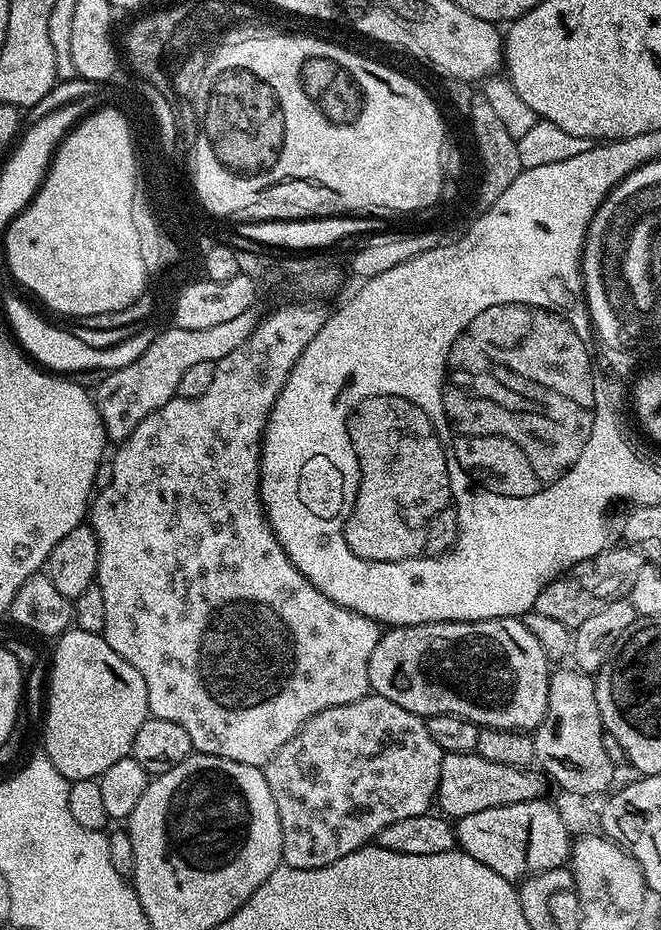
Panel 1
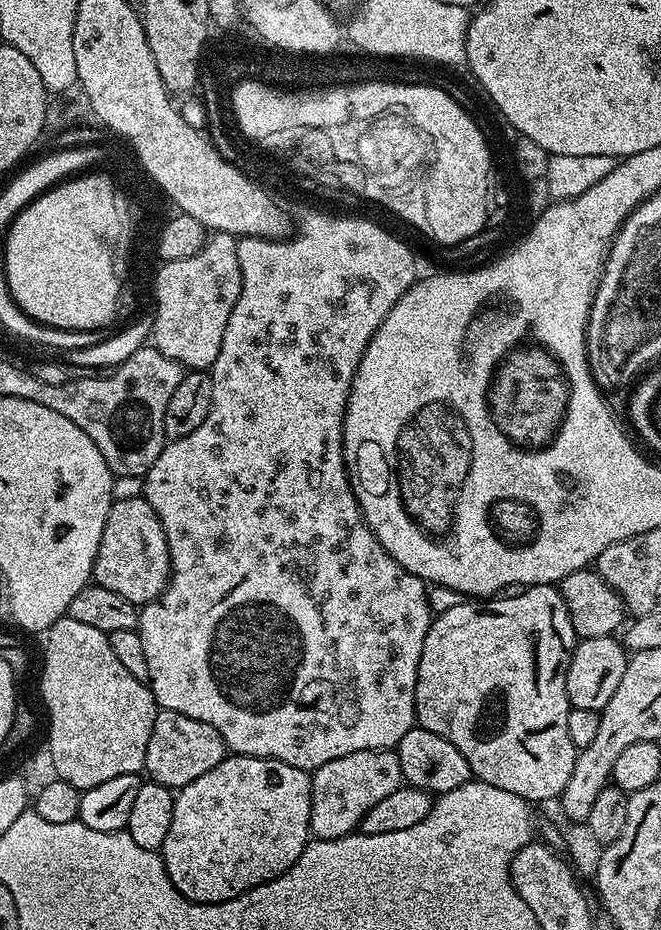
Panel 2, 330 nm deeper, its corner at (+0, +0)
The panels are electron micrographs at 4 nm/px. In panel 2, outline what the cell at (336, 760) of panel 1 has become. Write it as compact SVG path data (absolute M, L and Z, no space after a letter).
M380 748L377 752L358 750L354 754L346 754L346 758L334 758L334 762L326 762L318 766L312 773L312 793L310 794L310 832L318 840L337 840L343 836L353 835L359 829L362 818L366 818L366 810L371 810L381 798L394 794L402 786L404 775L395 751Z

